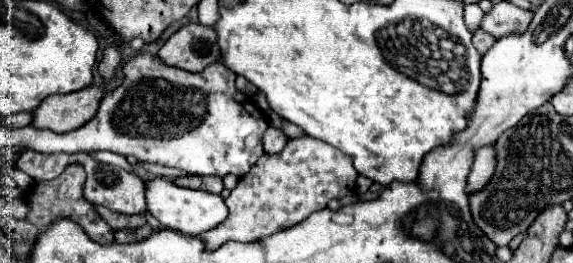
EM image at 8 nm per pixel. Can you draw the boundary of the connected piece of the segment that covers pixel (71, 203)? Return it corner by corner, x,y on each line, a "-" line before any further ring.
74,163
74,165
68,165
66,171
60,177
56,177
56,179
52,179
52,181
38,181
38,183
30,185
28,191
26,191
26,205
28,205
26,221
30,221
38,229
46,229
50,225
50,221
54,221
58,217
68,217
74,223
78,223
92,241
102,243
102,245
112,243
114,235
112,235
110,225
106,225
106,221
102,221
102,217
98,215
96,207
90,201
86,201
84,195
82,195
84,181
86,181
86,173
84,173
82,165

